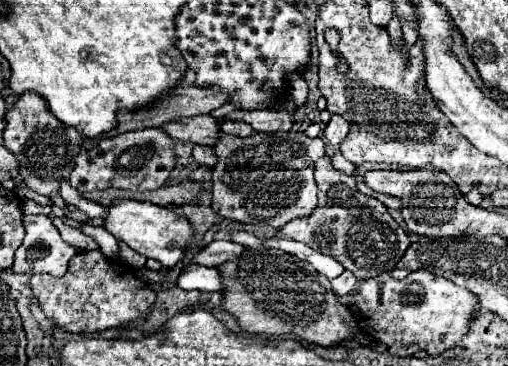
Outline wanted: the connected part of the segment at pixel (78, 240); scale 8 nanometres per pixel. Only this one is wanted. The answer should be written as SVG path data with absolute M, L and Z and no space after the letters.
M53 218L53 224L61 230L61 236L63 236L69 244L73 244L77 250L95 250L95 248L99 248L97 242L95 242L91 236L85 236L81 230L67 226L61 218Z

